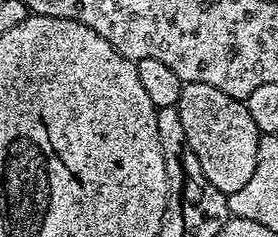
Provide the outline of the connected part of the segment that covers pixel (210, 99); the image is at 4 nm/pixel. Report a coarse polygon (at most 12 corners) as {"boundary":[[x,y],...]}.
{"boundary":[[195,82],[176,107],[207,182],[255,174],[262,137],[245,101]]}

